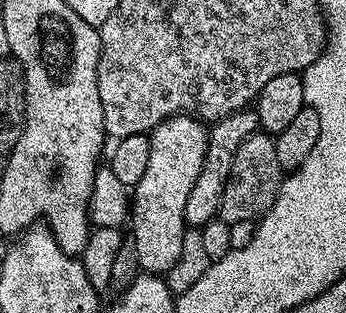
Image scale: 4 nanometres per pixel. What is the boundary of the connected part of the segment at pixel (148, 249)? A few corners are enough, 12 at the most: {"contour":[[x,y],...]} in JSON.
{"contour":[[190,115],[149,134],[129,236],[144,274],[183,253],[185,199],[207,154]]}

